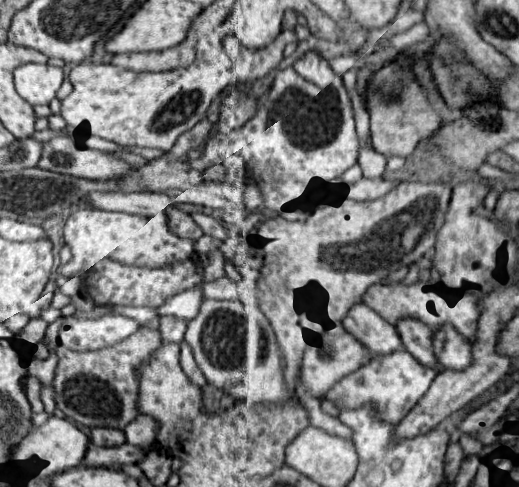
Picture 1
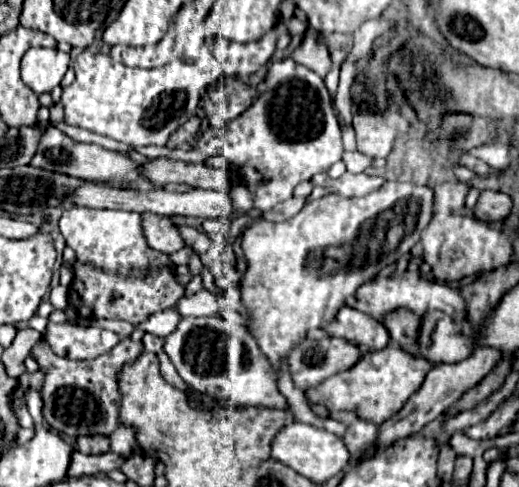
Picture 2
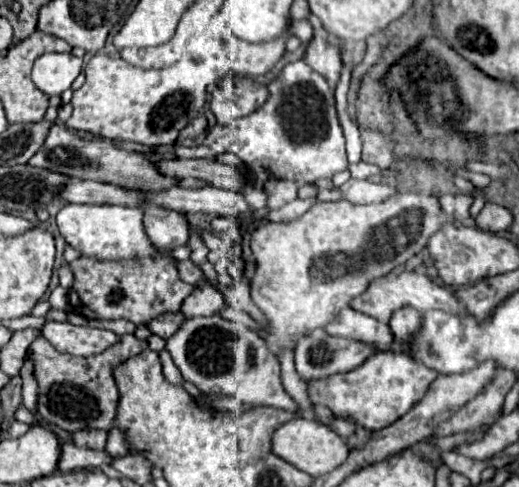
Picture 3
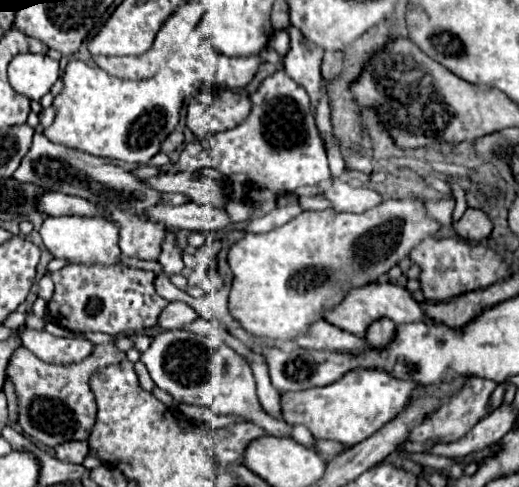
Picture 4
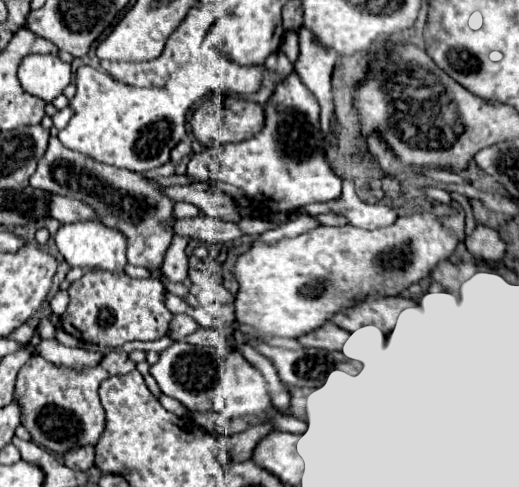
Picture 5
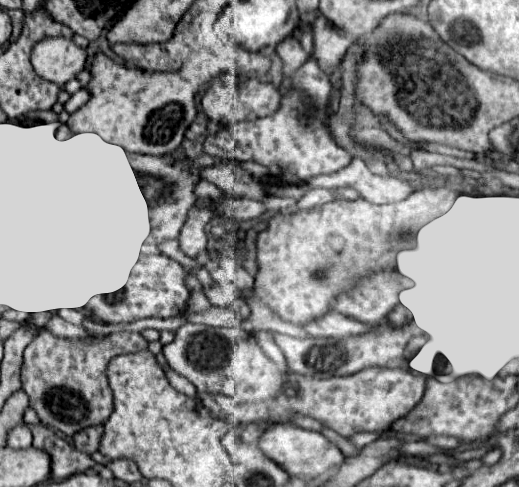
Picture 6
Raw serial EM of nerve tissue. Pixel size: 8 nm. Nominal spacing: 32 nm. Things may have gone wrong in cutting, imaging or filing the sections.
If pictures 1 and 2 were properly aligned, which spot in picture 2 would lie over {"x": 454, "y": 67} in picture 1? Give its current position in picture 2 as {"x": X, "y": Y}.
{"x": 426, "y": 71}

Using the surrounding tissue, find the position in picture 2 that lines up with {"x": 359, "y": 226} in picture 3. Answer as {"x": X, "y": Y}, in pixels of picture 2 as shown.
{"x": 355, "y": 220}

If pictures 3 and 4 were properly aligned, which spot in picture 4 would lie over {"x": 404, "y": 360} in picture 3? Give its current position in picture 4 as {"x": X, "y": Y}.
{"x": 382, "y": 372}

